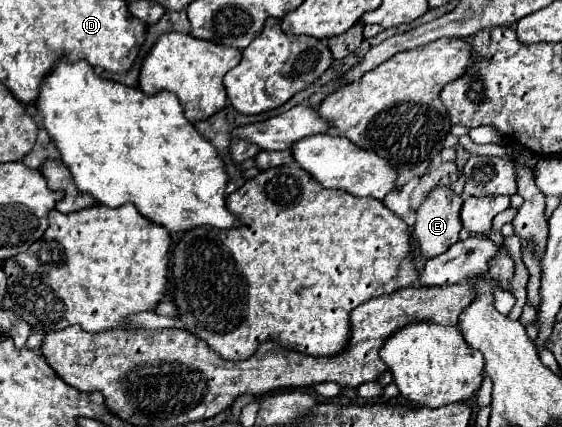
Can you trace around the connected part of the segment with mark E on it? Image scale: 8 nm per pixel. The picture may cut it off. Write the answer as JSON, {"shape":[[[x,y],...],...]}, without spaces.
{"shape":[[[434,188],[416,212],[414,238],[424,258],[432,258],[458,242],[462,198],[450,188]]]}

